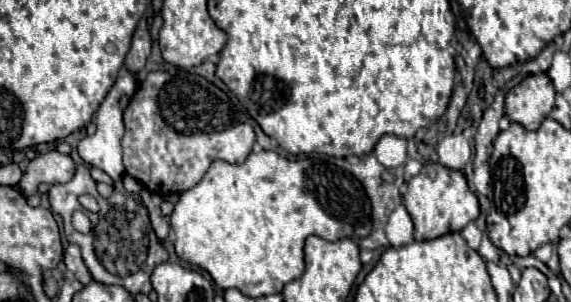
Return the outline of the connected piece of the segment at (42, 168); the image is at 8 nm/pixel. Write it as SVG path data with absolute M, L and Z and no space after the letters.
M51 150L47 154L39 154L37 158L33 158L29 162L27 172L23 174L17 188L25 196L31 196L37 192L37 186L41 182L61 184L61 182L69 182L73 178L73 174L75 174L75 162L71 160L71 156Z

